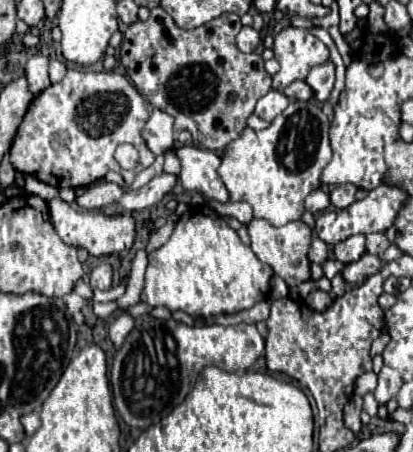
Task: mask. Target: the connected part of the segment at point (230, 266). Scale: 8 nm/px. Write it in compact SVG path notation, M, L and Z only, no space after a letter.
M191 206L177 222L169 242L159 250L149 254L149 266L145 274L145 288L141 300L151 306L165 306L171 312L183 310L189 316L215 316L215 314L235 314L251 308L259 300L269 296L269 280L273 270L259 262L249 246L245 246L237 232L209 206Z

